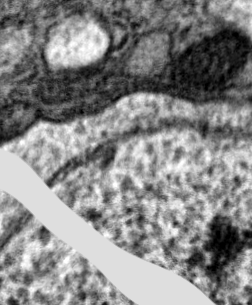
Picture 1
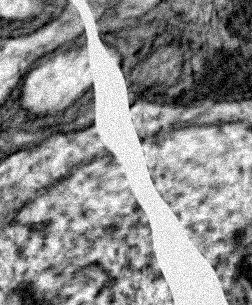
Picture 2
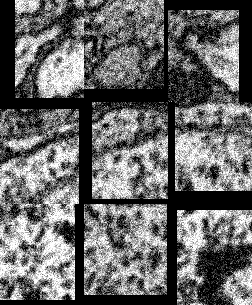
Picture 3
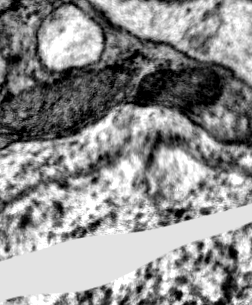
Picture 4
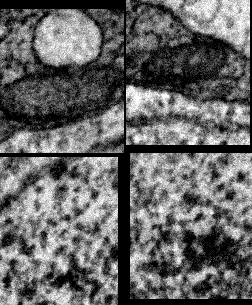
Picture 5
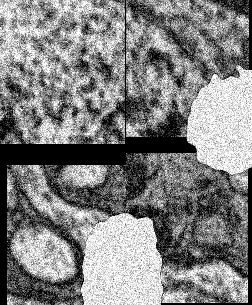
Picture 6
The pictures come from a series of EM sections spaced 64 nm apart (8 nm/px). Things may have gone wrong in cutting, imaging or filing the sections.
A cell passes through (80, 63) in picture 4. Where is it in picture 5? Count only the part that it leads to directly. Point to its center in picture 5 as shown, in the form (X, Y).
(69, 37)

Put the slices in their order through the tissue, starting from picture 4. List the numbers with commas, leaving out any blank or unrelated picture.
4, 5, 1, 3, 2, 6

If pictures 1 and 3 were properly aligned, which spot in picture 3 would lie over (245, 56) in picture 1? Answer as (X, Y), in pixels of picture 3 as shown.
(206, 92)

